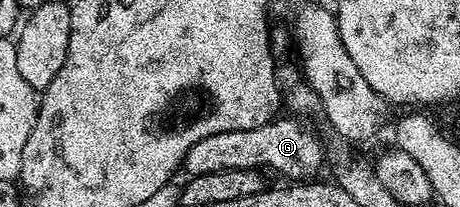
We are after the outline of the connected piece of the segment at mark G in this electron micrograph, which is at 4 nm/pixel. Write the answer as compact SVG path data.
M275 118L270 121L269 124L261 124L260 126L256 126L252 130L228 130L224 134L212 134L208 138L200 138L200 142L196 142L196 146L192 146L192 150L188 150L188 154L186 155L186 163L184 165L184 172L187 177L193 177L198 175L204 175L209 173L215 173L216 171L222 170L252 170L259 169L265 170L267 173L270 172L279 172L282 176L287 176L287 181L290 182L306 182L311 178L317 177L314 176L318 171L322 168L322 144L317 140L316 137L313 136L312 133L309 132L308 129L305 128L303 121L298 118L290 118L294 120L282 120L283 118Z

